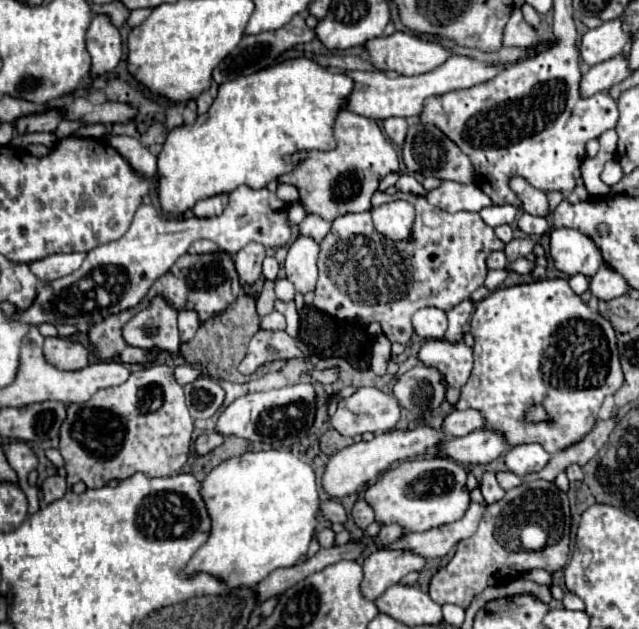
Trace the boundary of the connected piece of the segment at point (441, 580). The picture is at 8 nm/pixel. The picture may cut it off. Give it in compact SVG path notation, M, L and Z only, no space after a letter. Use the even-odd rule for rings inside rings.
M526 480L518 488L508 490L500 502L494 502L494 504L486 506L478 530L470 538L458 542L456 554L452 556L452 560L444 568L440 568L436 572L436 576L432 578L428 594L438 604L458 604L460 608L466 610L470 600L476 594L480 594L486 586L506 584L506 582L518 578L520 574L524 574L524 572L528 572L532 568L542 568L546 572L556 572L556 570L564 568L564 564L568 562L568 544L570 544L570 506L568 506L568 496L562 490L558 490L554 482ZM528 524L538 524L548 534L548 542L546 542L546 546L542 550L522 550L520 532Z

